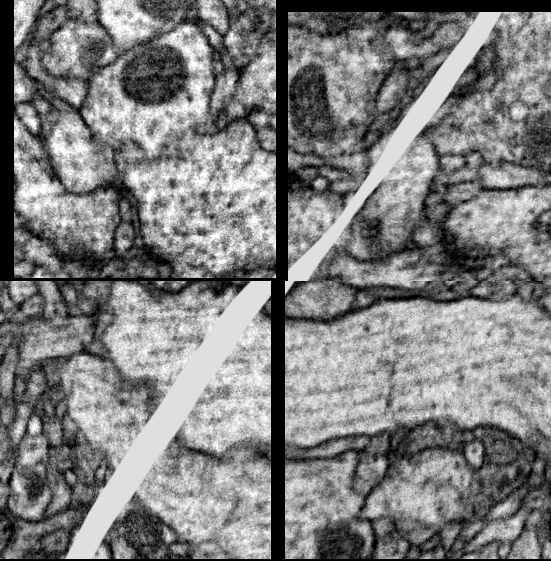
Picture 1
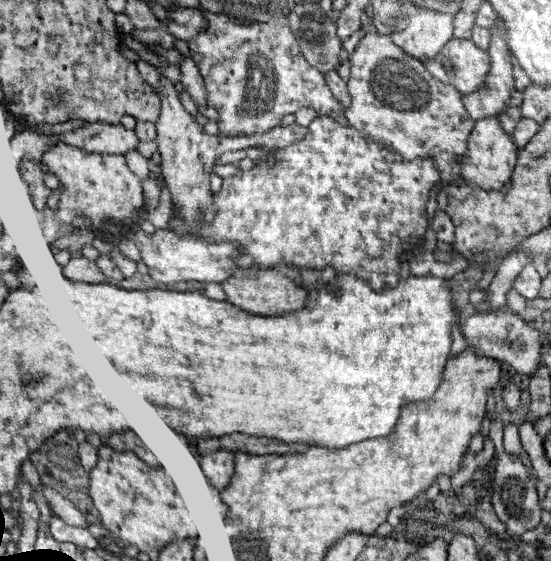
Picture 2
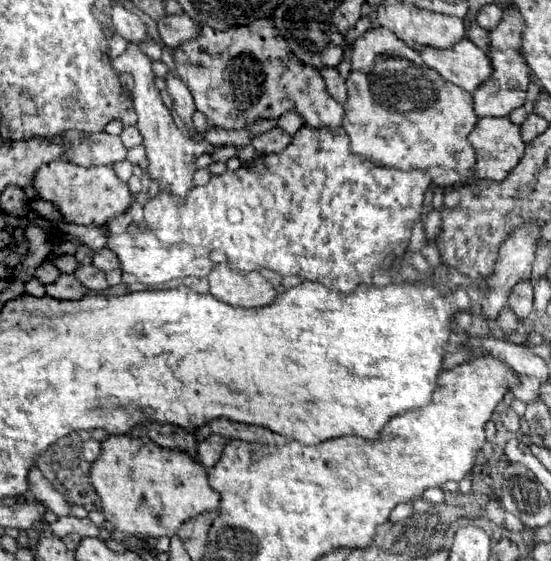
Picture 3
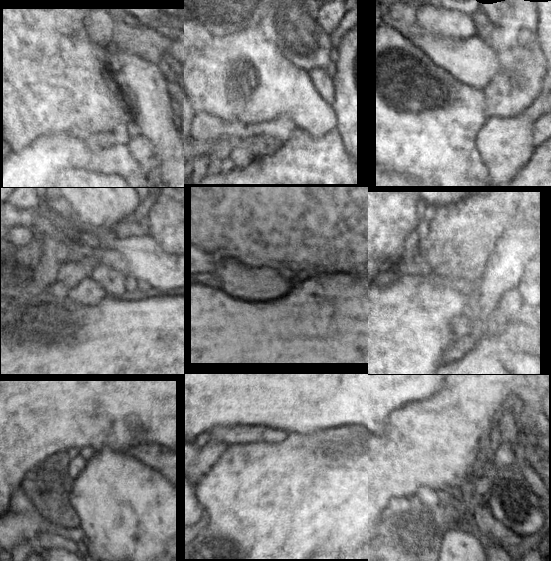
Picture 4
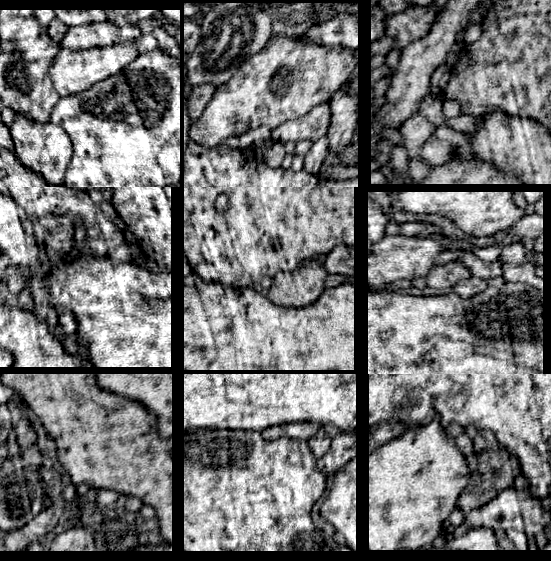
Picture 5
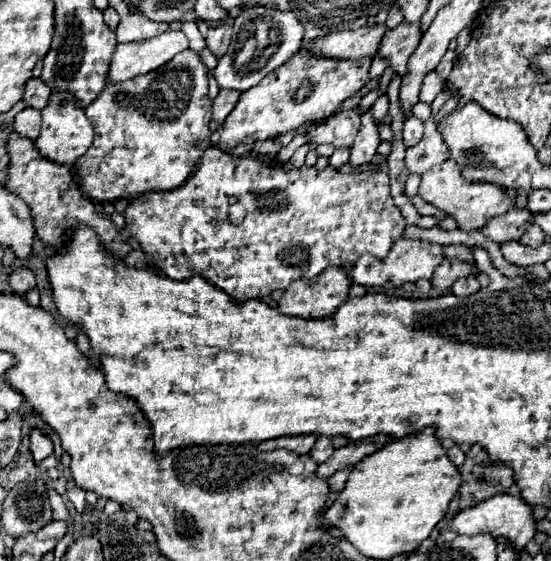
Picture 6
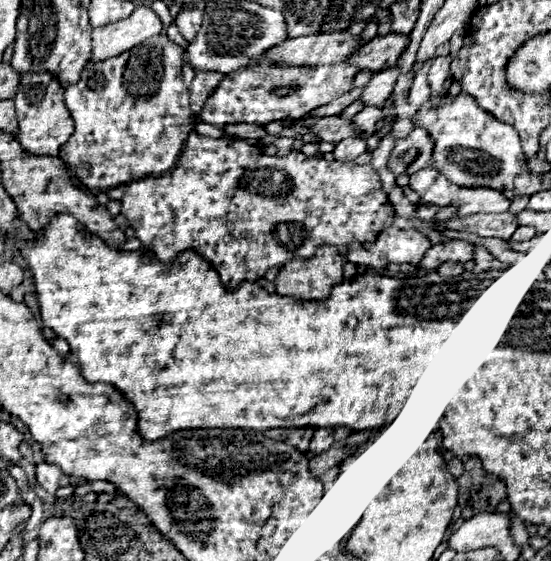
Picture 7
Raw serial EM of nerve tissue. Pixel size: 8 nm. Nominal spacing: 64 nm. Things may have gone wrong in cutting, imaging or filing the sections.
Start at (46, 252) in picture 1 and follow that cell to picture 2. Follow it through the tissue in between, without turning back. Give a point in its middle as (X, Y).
(542, 243)

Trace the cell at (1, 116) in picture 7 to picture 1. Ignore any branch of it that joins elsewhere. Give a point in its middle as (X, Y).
(28, 115)

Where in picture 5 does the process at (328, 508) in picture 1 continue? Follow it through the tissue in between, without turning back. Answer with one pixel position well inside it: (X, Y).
(222, 494)

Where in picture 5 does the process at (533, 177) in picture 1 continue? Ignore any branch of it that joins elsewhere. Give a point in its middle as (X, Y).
(448, 145)

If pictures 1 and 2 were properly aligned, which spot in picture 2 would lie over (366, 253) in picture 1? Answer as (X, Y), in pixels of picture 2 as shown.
(210, 236)

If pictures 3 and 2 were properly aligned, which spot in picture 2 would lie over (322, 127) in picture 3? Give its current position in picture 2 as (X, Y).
(331, 122)

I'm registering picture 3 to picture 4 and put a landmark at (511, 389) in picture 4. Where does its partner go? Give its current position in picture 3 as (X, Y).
(514, 393)

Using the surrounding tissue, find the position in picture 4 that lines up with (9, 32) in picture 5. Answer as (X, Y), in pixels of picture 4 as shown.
(526, 22)

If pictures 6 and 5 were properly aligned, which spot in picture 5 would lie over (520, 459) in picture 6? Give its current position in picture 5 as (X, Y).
(525, 450)

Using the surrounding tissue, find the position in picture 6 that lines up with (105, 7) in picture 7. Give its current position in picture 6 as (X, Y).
(134, 24)

